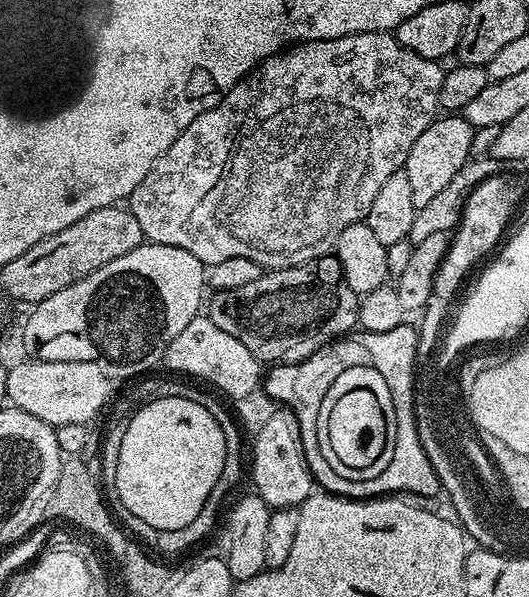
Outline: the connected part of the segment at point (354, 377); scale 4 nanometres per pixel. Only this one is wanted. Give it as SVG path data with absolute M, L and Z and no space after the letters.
M356 368L342 370L334 387L328 391L328 400L322 400L320 440L324 440L324 456L328 456L344 476L374 476L388 464L392 456L392 400L388 400L389 394L388 388L384 388L384 380L380 380L374 370Z

